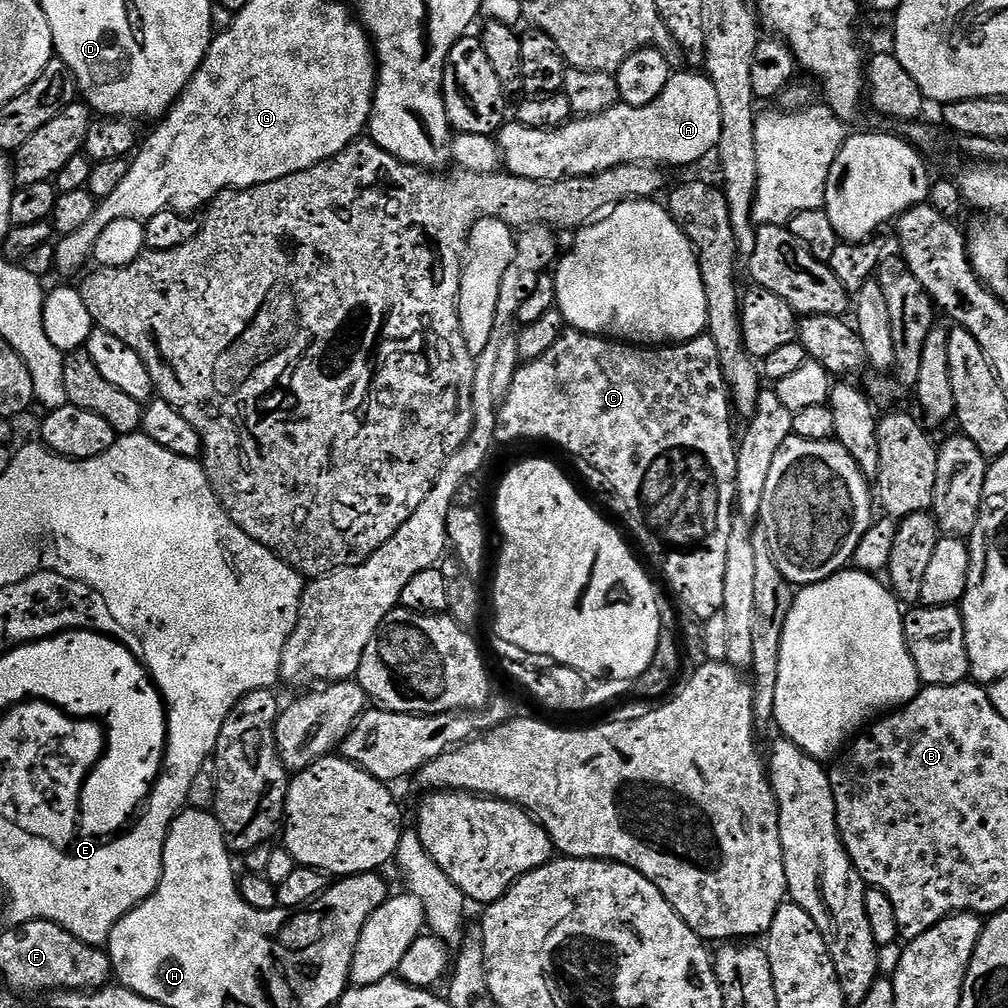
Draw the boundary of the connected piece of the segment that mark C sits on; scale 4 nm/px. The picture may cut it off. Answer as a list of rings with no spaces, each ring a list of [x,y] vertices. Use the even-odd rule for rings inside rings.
[[[566,330],[542,354],[542,358],[534,358],[521,363],[514,374],[513,385],[509,393],[499,405],[496,413],[496,438],[503,440],[549,440],[568,452],[573,452],[580,460],[585,460],[592,468],[597,468],[608,479],[616,496],[628,507],[632,515],[632,532],[636,540],[649,552],[656,556],[660,563],[660,572],[668,579],[672,592],[697,616],[700,622],[710,619],[714,614],[724,611],[726,591],[726,546],[730,543],[730,526],[736,508],[736,450],[737,441],[732,440],[732,416],[730,407],[730,389],[724,378],[720,365],[720,351],[714,346],[711,336],[701,334],[693,340],[673,343],[671,346],[637,346],[621,342],[615,338],[594,336],[591,332]]]

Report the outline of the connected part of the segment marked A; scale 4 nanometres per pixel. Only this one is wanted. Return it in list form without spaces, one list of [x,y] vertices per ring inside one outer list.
[[[688,70],[692,72],[673,71],[671,78],[666,82],[666,90],[662,90],[662,94],[658,94],[658,98],[654,98],[654,102],[650,102],[641,108],[635,108],[626,103],[619,103],[612,107],[609,112],[603,112],[597,116],[582,116],[573,118],[567,124],[561,124],[559,128],[531,128],[530,126],[522,126],[515,122],[505,123],[504,127],[498,133],[498,143],[500,145],[500,159],[503,167],[512,175],[518,178],[530,178],[531,180],[569,180],[575,176],[593,176],[599,172],[610,170],[614,166],[622,166],[623,164],[650,164],[653,166],[665,166],[664,164],[696,164],[703,156],[711,157],[716,150],[716,144],[720,141],[722,134],[722,114],[718,106],[718,94],[714,90],[714,82],[708,79],[707,75],[698,73],[696,70]]]

